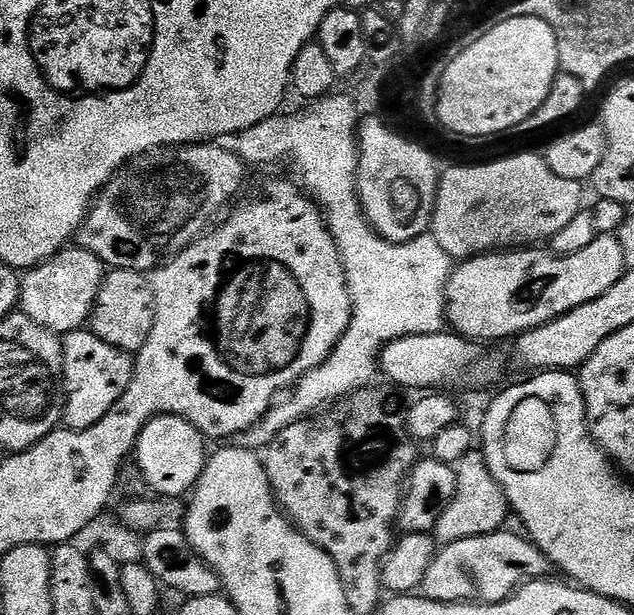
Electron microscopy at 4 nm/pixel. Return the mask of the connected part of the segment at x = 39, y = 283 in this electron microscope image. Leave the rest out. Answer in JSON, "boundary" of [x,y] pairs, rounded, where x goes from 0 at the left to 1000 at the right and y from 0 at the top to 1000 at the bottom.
{"boundary":[[[109,398],[71,428],[36,442],[30,504],[79,538],[125,538],[140,524],[166,446],[167,431],[148,411],[125,398]]]}

